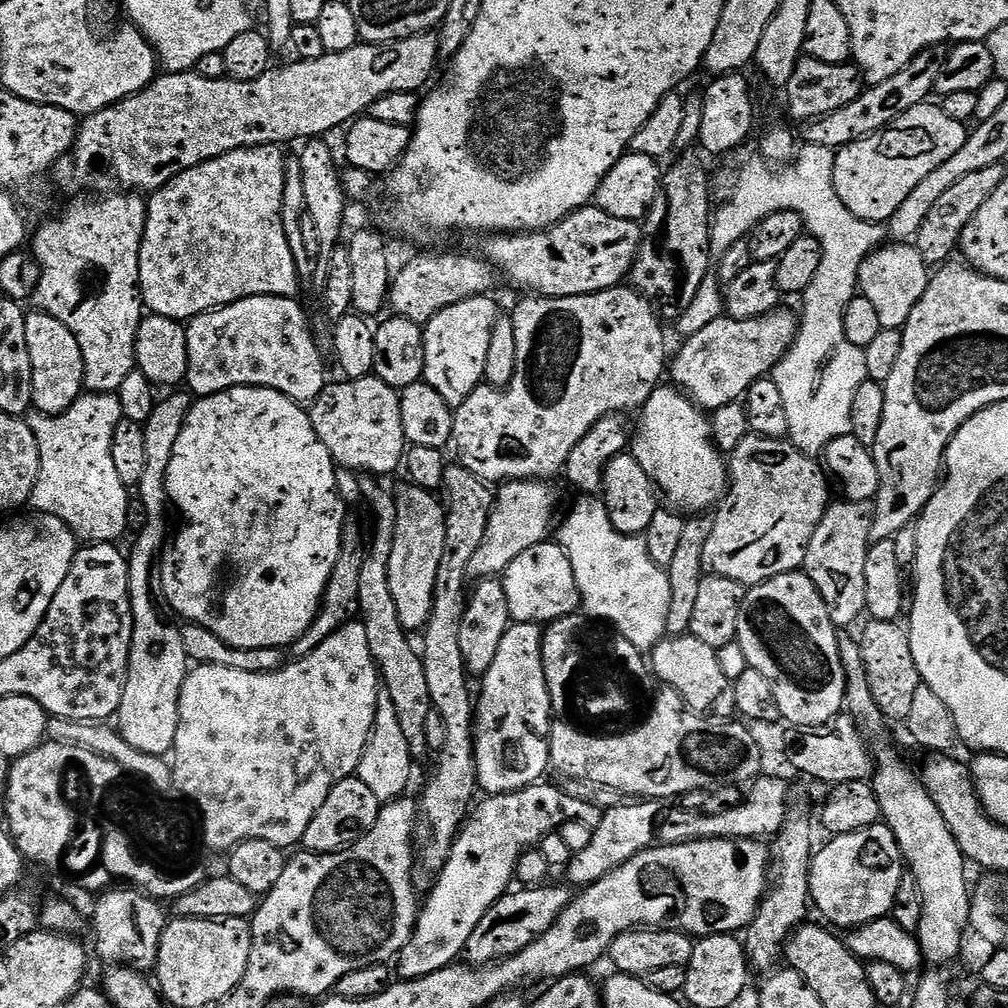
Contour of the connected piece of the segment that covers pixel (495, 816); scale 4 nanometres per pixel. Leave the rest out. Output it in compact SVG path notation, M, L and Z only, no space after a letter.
M537 782L522 790L488 796L471 809L448 852L448 861L431 881L432 889L428 892L428 900L426 896L423 901L410 942L402 946L394 961L400 980L426 978L438 970L452 967L463 957L466 942L470 942L470 934L474 934L486 910L513 887L521 856L529 848L537 847L543 836L559 830L566 822L584 822L592 829L598 827L601 809L572 796L563 787L555 788L548 783Z

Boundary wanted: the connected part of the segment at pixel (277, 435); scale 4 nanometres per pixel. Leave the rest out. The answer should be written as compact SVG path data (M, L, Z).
M231 388L228 392L219 392L213 396L201 396L193 403L190 414L186 418L186 426L182 426L182 434L178 434L178 442L174 446L174 458L168 467L166 486L169 501L180 511L184 525L180 533L171 537L162 557L162 590L166 590L166 598L177 617L190 624L197 624L210 630L222 642L232 648L283 648L287 649L314 622L320 612L320 604L324 600L324 591L328 585L330 574L334 570L334 562L338 560L342 530L346 519L346 505L339 498L336 489L335 474L337 463L332 459L330 450L322 446L318 434L314 434L312 417L301 405L295 404L286 394L273 388Z

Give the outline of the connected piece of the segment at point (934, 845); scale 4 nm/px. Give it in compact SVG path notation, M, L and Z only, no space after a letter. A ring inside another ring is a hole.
M884 748L874 756L874 771L870 777L874 794L878 798L878 806L883 823L894 834L904 855L905 865L910 869L911 879L916 882L916 889L922 898L922 922L918 939L920 942L920 955L925 961L932 964L944 964L947 960L960 960L960 947L965 928L969 927L972 893L968 892L965 875L962 874L965 860L962 850L958 850L958 842L954 842L954 834L950 834L950 826L942 818L938 806L934 806L934 798L924 789L923 779L912 773L912 768L892 748Z

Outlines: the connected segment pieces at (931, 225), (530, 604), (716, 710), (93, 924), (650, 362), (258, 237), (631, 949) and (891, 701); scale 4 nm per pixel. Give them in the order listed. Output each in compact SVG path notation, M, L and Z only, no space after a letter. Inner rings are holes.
M1004 164L986 166L986 170L966 174L966 178L962 178L955 186L950 186L950 190L946 190L946 194L942 194L942 198L930 206L930 214L926 214L926 222L922 222L914 241L918 254L922 254L929 266L947 265L955 257L952 256L955 252L957 255L960 236L966 230L970 218L974 218L974 214L978 214L978 210L982 210L982 205L990 199L990 194L998 190L1005 174Z
M545 542L538 546L530 546L530 550L518 554L514 562L502 573L506 602L510 606L510 614L517 624L538 624L547 626L563 616L573 615L581 607L578 582L574 578L574 570L570 566L570 558L566 558L564 549L555 542Z
M676 634L665 638L650 653L650 668L656 671L661 685L678 690L685 705L697 714L707 714L717 720L730 720L737 715L733 681L724 673L721 653L698 642L691 634ZM652 660L652 664L651 664Z
M113 886L99 893L95 900L96 909L92 916L90 912L90 932L92 928L96 935L96 952L105 960L105 965L136 968L142 973L151 973L158 962L158 948L170 919L169 913L164 913L165 905L155 896L148 895L147 891L131 886Z
M617 286L608 288L605 292L596 292L593 296L553 296L551 298L528 298L517 306L516 312L511 313L514 326L514 338L518 341L518 362L514 362L514 378L508 383L508 387L493 388L481 386L466 398L466 402L459 404L452 417L452 444L458 455L459 463L468 468L478 479L492 486L499 486L509 480L539 480L551 481L551 476L560 476L564 470L564 464L570 458L570 450L586 438L586 434L602 418L627 413L627 408L639 410L650 398L655 388L661 387L666 376L666 361L670 351L664 345L664 328L660 325L661 317L654 307L653 301L647 295L641 294L631 286Z
M278 144L234 150L210 162L202 162L198 166L186 169L170 182L166 182L166 186L162 186L157 192L147 197L148 217L140 247L140 299L144 301L145 309L151 315L187 322L204 312L215 312L217 308L225 308L228 304L251 296L295 297L297 295L296 291L302 284L297 277L294 255L290 252L290 245L282 224L283 188L286 186L286 170L284 169L286 153L284 152L285 149Z
M633 930L616 936L606 956L607 959L612 959L612 964L616 967L613 969L615 969L619 975L633 976L641 980L644 984L649 984L650 987L658 989L659 992L676 994L683 989L684 983L686 982L692 946L693 941L685 936L683 932L670 932L667 930Z
M869 619L867 623L858 635L858 643L862 662L866 666L866 678L870 682L870 694L874 694L874 702L878 702L878 710L884 715L885 721L907 721L914 694L922 683L920 671L914 662L908 628L895 620Z

